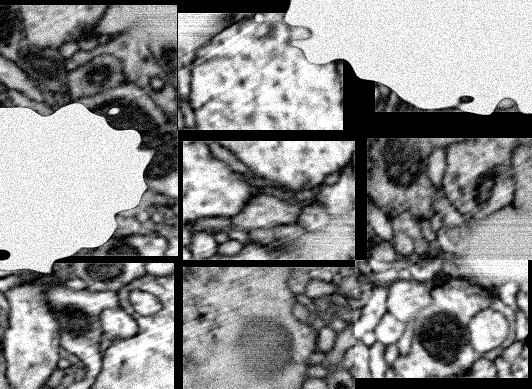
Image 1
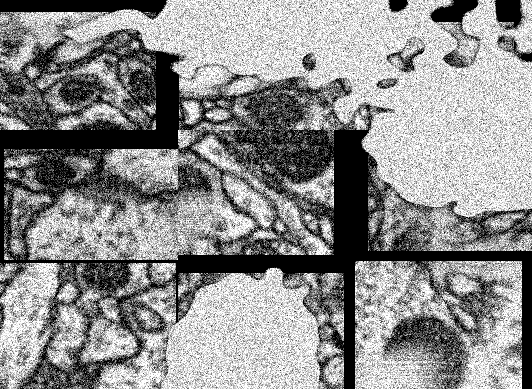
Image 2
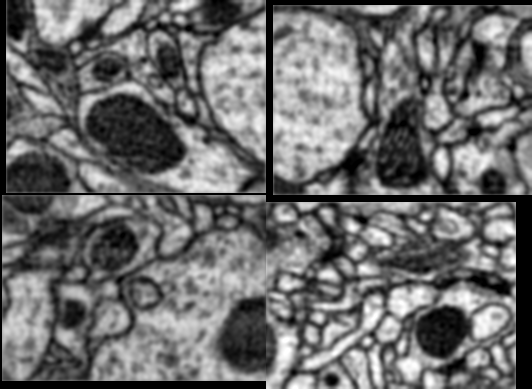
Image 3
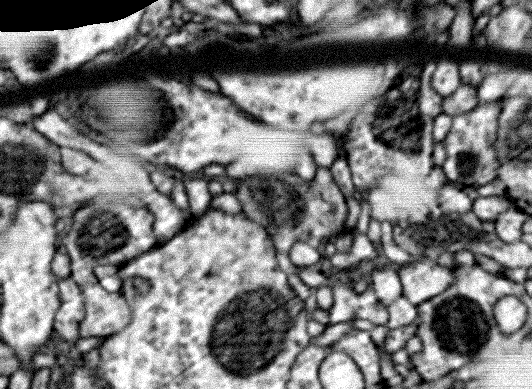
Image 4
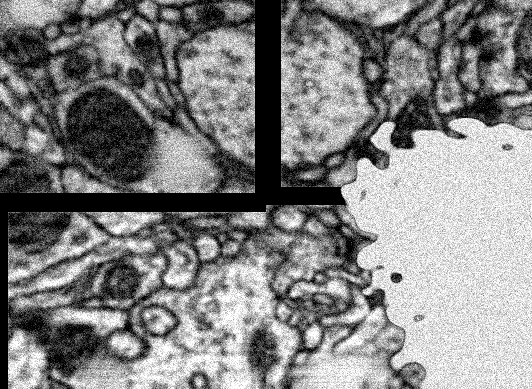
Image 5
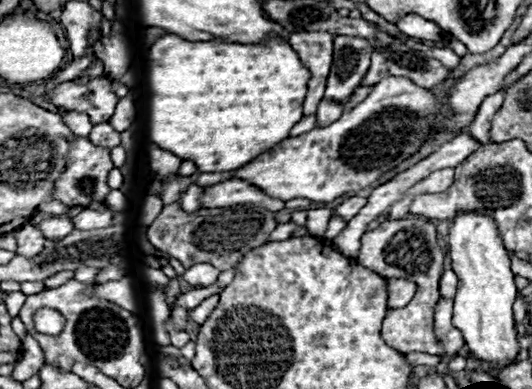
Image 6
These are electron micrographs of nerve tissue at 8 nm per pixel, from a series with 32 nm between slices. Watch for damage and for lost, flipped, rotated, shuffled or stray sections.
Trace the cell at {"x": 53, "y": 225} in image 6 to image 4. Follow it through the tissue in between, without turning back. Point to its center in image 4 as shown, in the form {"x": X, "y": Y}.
{"x": 486, "y": 209}

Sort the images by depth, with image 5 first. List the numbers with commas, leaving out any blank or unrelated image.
5, 1, 3, 2, 4, 6

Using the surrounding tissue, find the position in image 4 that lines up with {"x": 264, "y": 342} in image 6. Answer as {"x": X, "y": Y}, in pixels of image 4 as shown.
{"x": 238, "y": 324}

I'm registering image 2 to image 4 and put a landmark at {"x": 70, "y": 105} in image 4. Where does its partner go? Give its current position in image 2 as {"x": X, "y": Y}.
{"x": 231, "y": 130}

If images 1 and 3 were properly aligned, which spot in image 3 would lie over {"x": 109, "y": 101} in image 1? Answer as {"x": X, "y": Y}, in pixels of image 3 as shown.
{"x": 112, "y": 97}

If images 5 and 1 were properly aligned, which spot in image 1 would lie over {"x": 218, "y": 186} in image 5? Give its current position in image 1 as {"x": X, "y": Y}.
{"x": 239, "y": 204}

